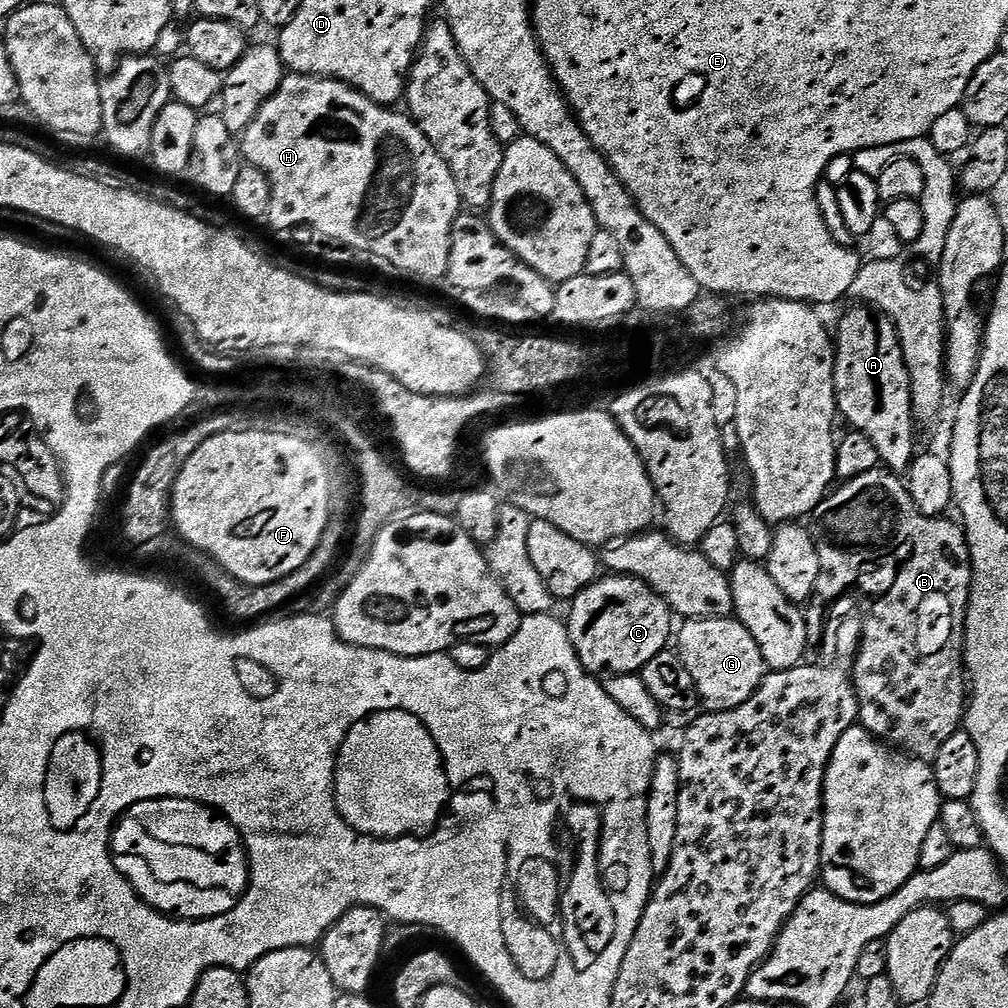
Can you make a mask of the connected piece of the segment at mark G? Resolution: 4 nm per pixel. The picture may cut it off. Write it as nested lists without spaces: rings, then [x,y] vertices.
[[[735,618],[727,620],[689,620],[680,632],[678,655],[690,670],[701,701],[716,710],[736,708],[746,702],[760,687],[766,665],[754,638]]]

